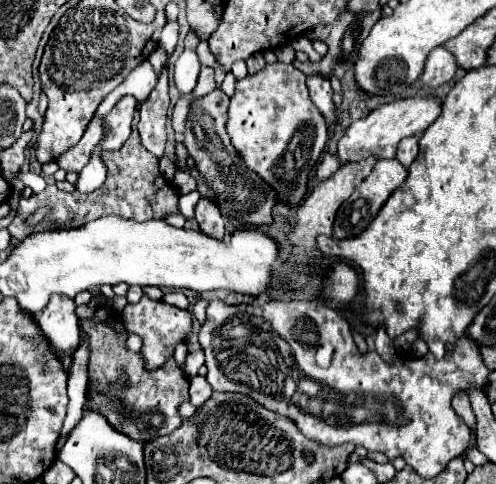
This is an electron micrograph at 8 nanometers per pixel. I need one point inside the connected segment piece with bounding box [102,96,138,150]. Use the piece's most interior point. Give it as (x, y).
(120, 119)

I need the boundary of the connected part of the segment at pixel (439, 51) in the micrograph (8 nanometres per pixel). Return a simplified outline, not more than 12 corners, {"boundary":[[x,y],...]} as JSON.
{"boundary":[[438,46],[422,82],[436,88],[458,72],[456,56]]}

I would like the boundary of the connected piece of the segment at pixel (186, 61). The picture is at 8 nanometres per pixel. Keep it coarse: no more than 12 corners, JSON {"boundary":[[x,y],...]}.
{"boundary":[[186,48],[174,64],[180,94],[190,94],[200,74],[194,48]]}

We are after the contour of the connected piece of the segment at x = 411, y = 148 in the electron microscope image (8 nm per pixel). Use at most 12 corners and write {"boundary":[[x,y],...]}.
{"boundary":[[418,136],[404,138],[398,146],[396,158],[410,166],[418,156]]}

